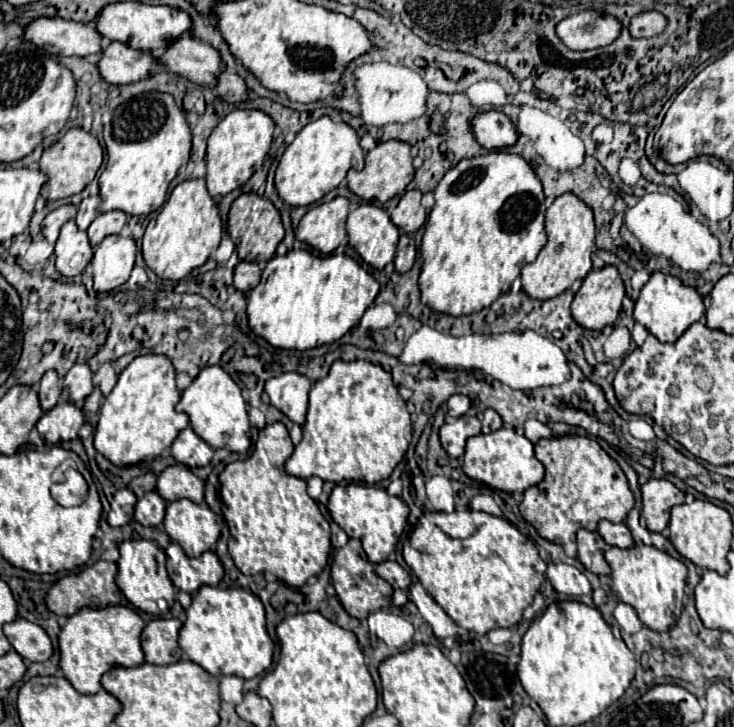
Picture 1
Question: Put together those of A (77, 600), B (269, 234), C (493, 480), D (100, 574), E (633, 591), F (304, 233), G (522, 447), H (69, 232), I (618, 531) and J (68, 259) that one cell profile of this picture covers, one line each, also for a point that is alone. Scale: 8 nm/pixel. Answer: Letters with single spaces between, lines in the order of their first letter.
A D
B
C G
E
F
H J
I

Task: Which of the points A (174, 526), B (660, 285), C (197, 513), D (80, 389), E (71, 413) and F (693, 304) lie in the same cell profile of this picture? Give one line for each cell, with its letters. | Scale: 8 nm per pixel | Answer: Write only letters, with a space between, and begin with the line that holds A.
A C
B F
D
E

